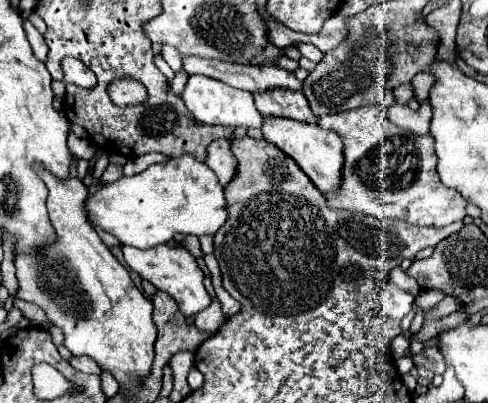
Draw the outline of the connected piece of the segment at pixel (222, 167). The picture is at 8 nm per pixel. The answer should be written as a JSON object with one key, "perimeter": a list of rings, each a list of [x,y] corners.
{"perimeter":[[[216,139],[208,145],[208,157],[204,161],[220,179],[220,183],[226,187],[230,179],[236,175],[236,163],[234,163],[234,153],[230,151],[230,141],[228,139]]]}

